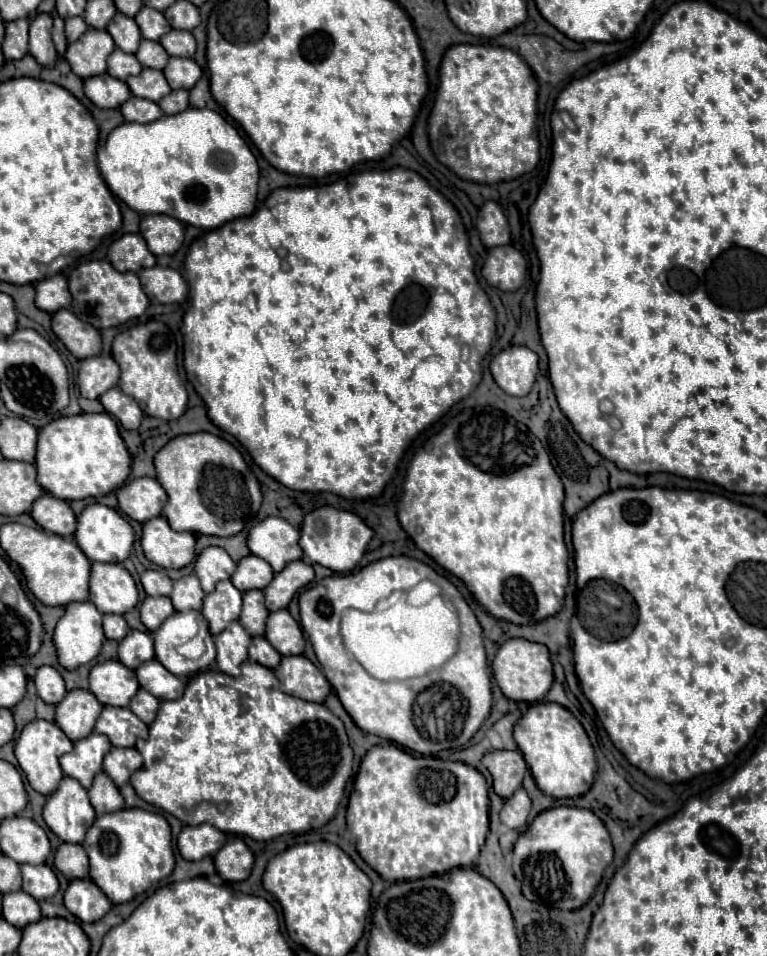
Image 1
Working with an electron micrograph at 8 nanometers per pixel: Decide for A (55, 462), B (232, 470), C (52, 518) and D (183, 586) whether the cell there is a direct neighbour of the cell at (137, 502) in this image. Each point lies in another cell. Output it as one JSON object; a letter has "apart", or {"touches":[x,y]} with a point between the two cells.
{"A":{"touches":[122,484]},"B":{"touches":[165,492]},"C":"apart","D":"apart"}

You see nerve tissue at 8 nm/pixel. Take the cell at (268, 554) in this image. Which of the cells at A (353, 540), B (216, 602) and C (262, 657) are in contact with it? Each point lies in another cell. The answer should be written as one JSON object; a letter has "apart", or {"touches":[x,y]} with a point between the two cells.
{"A":{"touches":[300,544]},"B":"apart","C":"apart"}

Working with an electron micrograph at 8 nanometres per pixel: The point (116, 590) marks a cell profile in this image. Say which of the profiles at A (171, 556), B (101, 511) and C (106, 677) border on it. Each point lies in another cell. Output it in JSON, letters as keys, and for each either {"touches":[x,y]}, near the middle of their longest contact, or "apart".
{"A":"apart","B":{"touches":[106,562]},"C":"apart"}

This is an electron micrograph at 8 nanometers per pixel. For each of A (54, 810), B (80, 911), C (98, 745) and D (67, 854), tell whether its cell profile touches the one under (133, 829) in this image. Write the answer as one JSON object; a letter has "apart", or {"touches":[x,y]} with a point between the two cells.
{"A":{"touches":[87,829]},"B":{"touches":[101,890]},"C":"apart","D":{"touches":[87,858]}}

